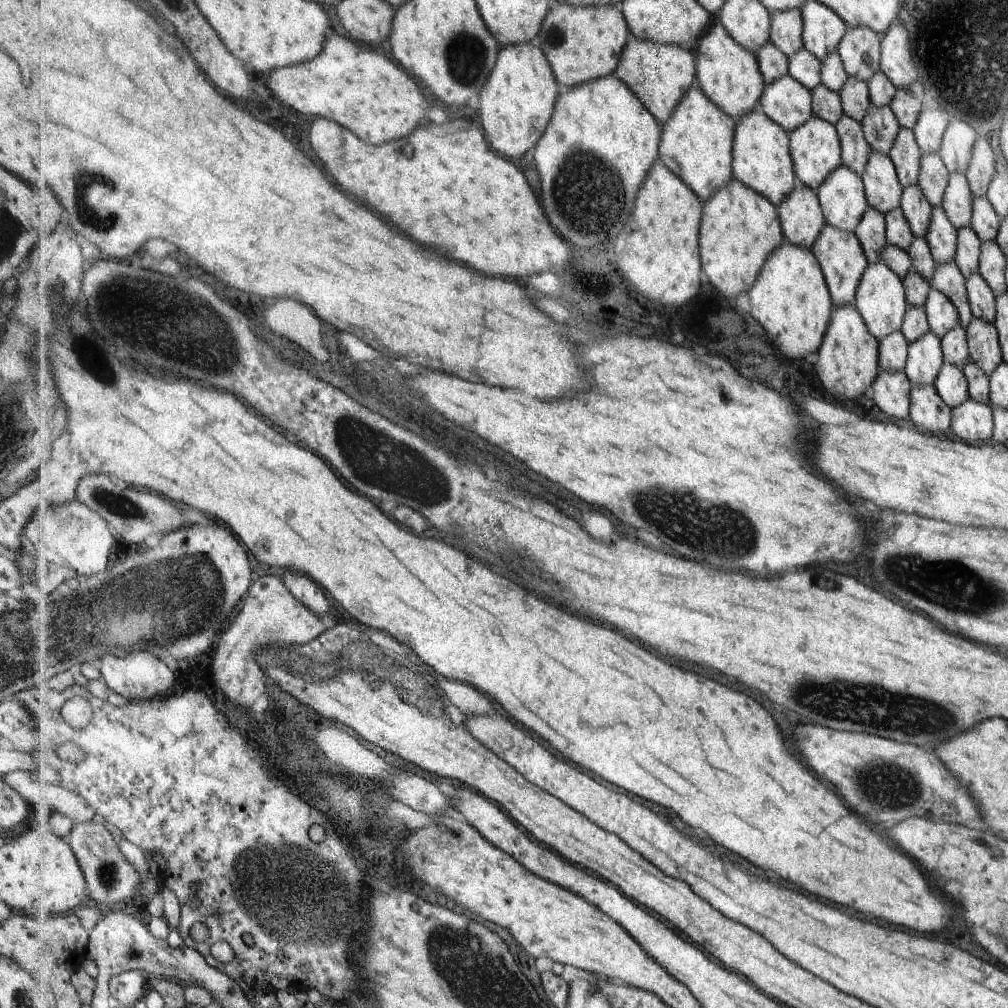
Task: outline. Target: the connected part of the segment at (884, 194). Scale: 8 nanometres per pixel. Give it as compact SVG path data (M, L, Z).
M873 150L863 180L870 206L883 216L900 206L903 188L887 155Z

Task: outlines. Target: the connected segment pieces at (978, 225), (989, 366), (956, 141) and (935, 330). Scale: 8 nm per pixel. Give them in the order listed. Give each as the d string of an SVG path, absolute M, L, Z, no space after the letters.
M972 197L970 227L979 237L980 242L994 241L1000 218L995 214L991 203L983 197Z
M973 318L965 331L969 360L988 376L1003 361L996 328L984 320Z
M951 116L937 152L949 174L966 171L977 133L977 130L965 124L963 120Z
M930 287L923 307L928 330L938 338L958 324L958 314L951 301L933 287Z

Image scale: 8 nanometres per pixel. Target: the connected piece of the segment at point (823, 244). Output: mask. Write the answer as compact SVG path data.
M828 222L820 238L811 249L820 260L835 307L855 304L858 288L870 265L868 256L865 254L863 245L856 233L837 228Z

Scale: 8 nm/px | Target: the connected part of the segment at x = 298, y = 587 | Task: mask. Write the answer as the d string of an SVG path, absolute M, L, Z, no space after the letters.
M287 572L285 576L285 582L289 584L291 592L303 604L309 604L309 608L313 608L313 612L321 612L321 616L329 610L329 600L327 600L327 594L323 592L323 588L311 580L309 576L305 574L299 574L299 572Z

